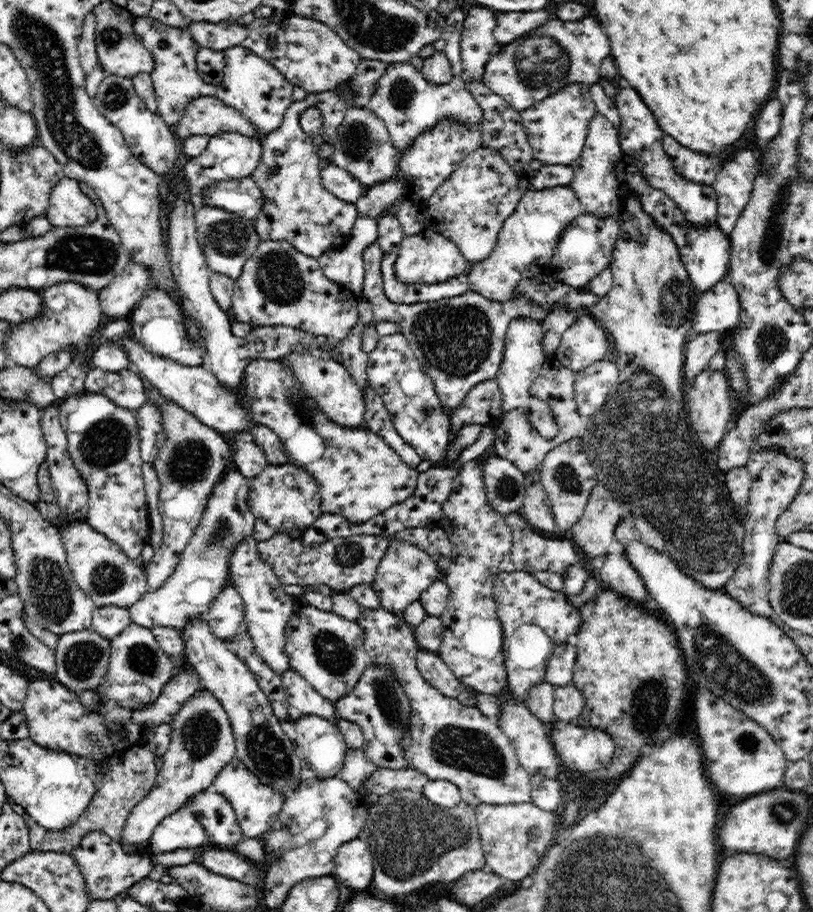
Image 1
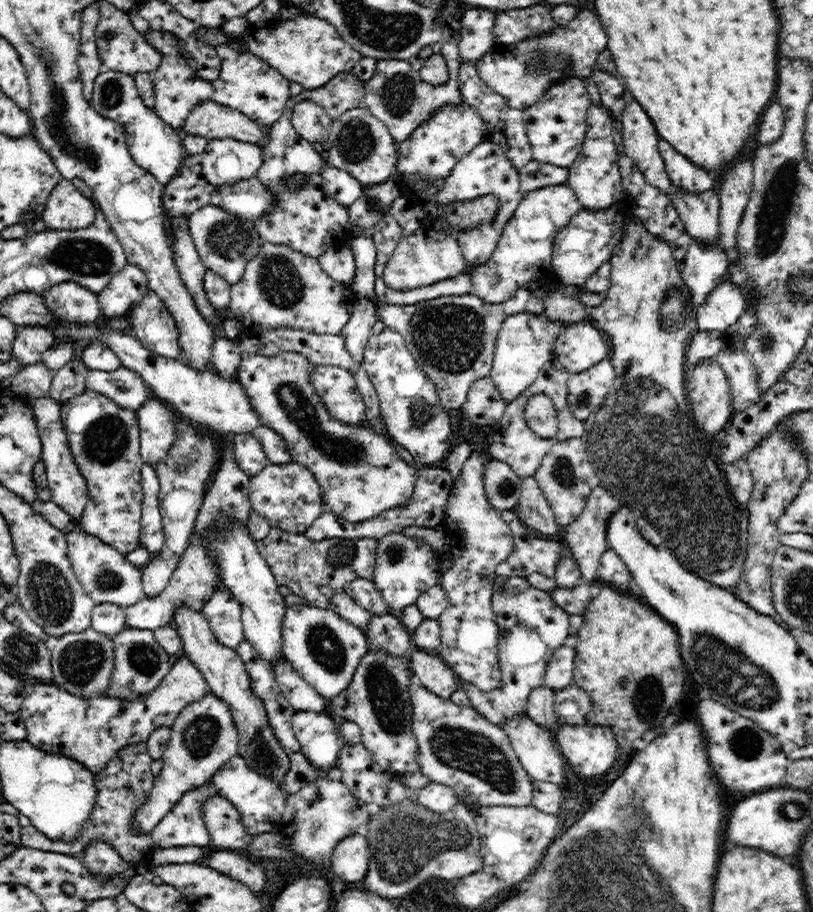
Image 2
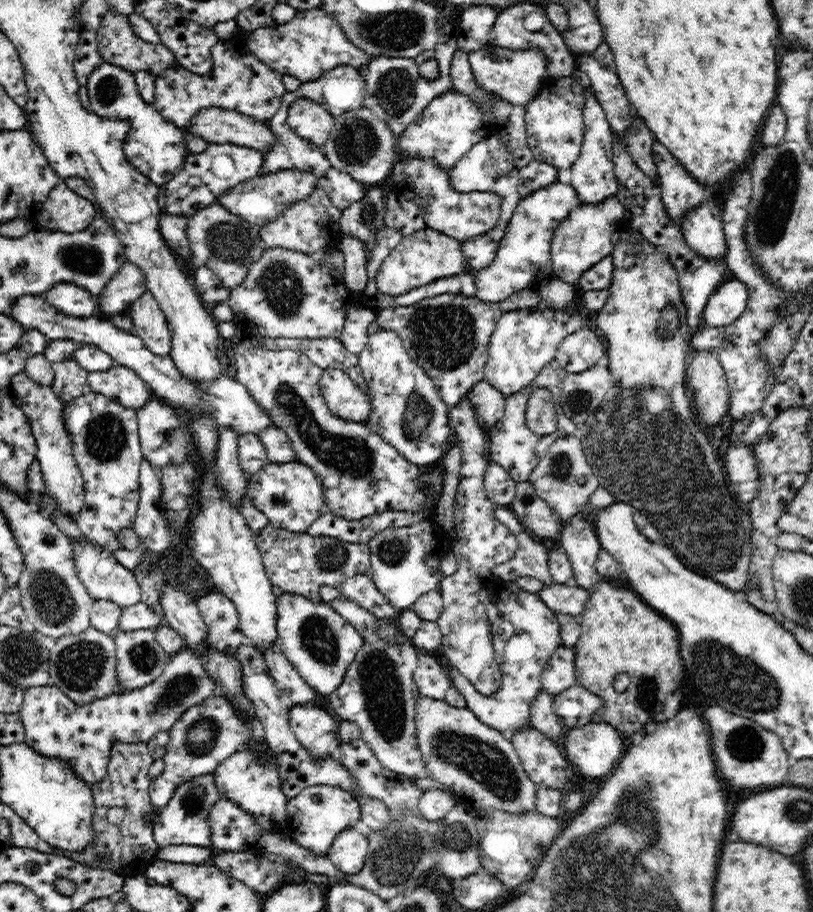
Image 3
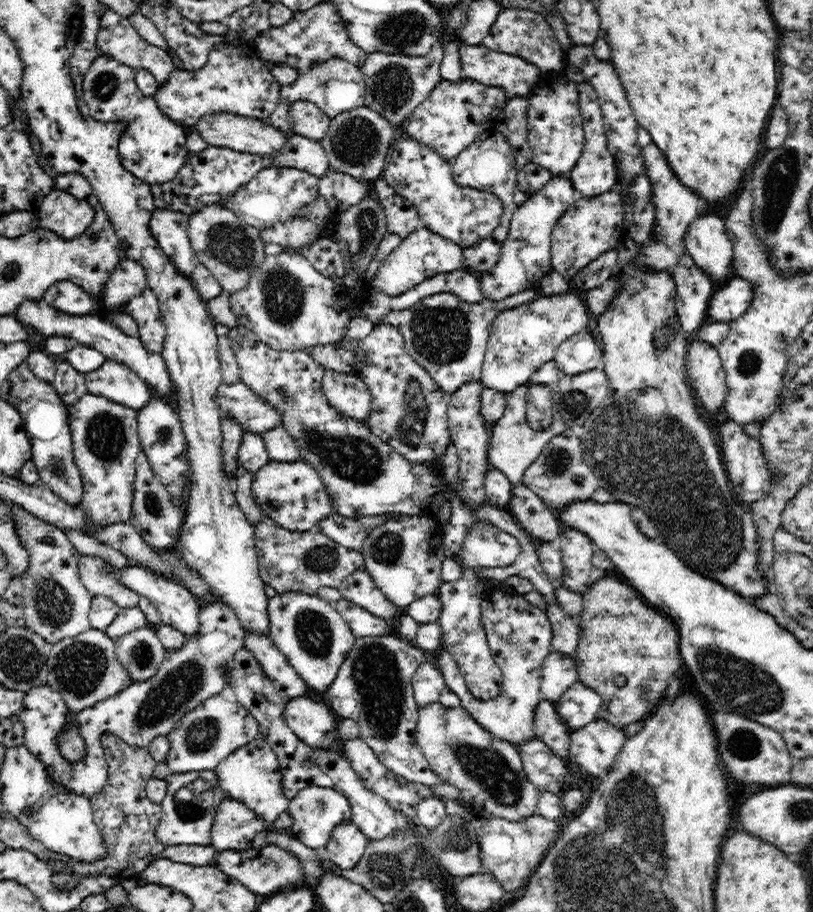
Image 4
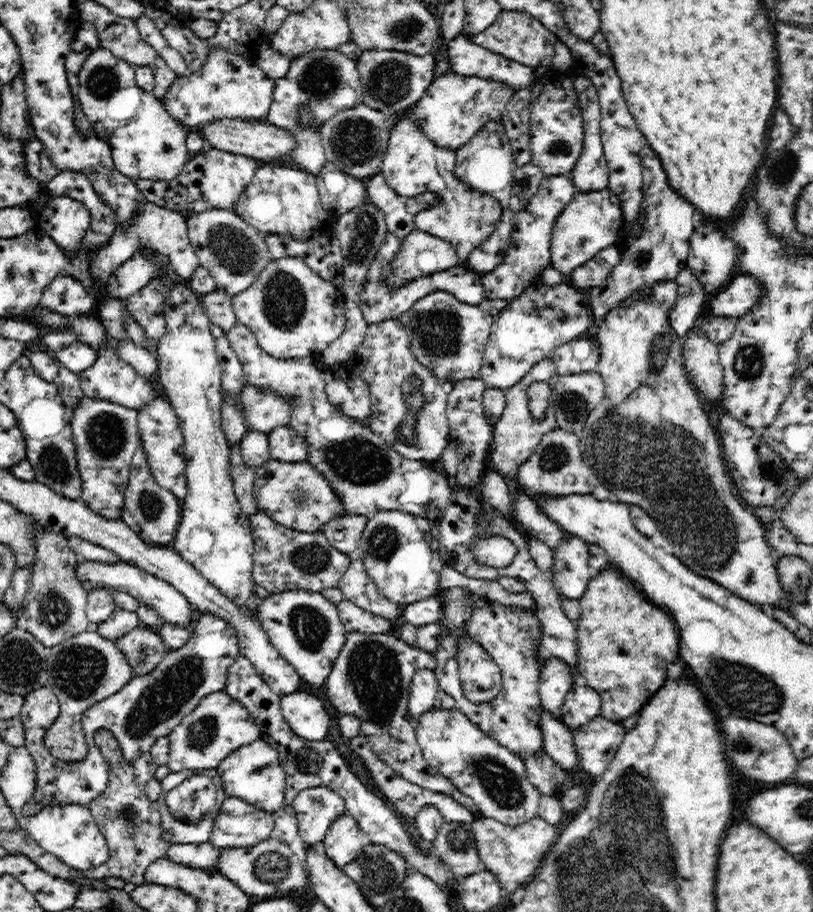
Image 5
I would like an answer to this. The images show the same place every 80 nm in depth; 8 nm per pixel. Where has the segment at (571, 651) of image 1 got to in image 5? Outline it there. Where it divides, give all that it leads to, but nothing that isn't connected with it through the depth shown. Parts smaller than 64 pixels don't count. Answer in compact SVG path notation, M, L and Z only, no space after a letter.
M548 656L540 667L538 692L541 708L559 718L558 713L564 705L564 698L574 684L572 669L561 658L555 656Z

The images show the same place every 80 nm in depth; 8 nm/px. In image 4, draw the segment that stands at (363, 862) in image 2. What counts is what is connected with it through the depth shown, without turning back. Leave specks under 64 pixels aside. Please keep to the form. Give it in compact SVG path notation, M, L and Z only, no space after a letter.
M352 821L341 822L326 843L328 859L341 869L353 869L366 852L369 840Z

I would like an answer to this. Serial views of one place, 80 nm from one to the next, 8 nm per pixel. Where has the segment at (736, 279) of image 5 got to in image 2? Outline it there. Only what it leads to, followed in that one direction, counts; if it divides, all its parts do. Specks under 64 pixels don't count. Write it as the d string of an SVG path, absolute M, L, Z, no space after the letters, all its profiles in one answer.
M726 279L708 294L696 312L696 325L700 331L719 330L724 332L732 326L744 311L744 293Z

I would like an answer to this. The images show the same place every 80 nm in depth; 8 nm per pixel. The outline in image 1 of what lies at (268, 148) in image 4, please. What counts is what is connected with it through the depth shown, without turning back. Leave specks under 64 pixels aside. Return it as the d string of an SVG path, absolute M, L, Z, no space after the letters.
M200 96L192 100L186 106L181 122L173 130L179 140L192 135L210 138L226 132L260 140L264 137L242 113L212 96Z

